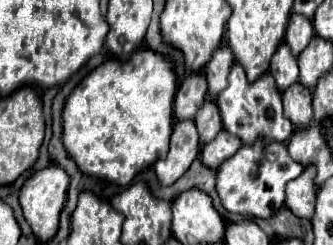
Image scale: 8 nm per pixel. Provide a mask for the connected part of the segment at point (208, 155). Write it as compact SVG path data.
M220 130L212 142L202 146L202 152L200 152L202 164L206 164L206 168L210 168L210 170L218 170L218 166L226 158L234 156L240 146L242 146L242 142L238 140L238 136L230 136L230 132Z

